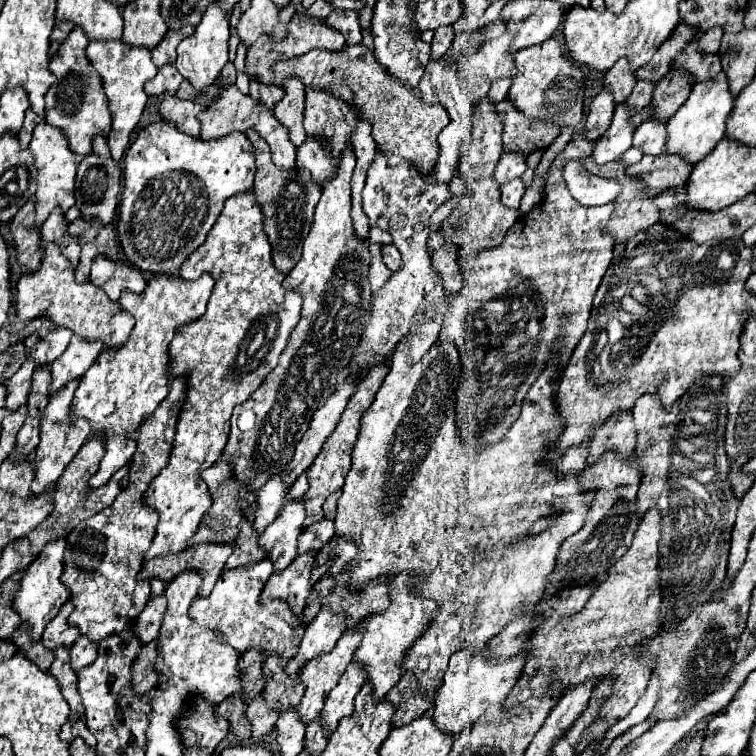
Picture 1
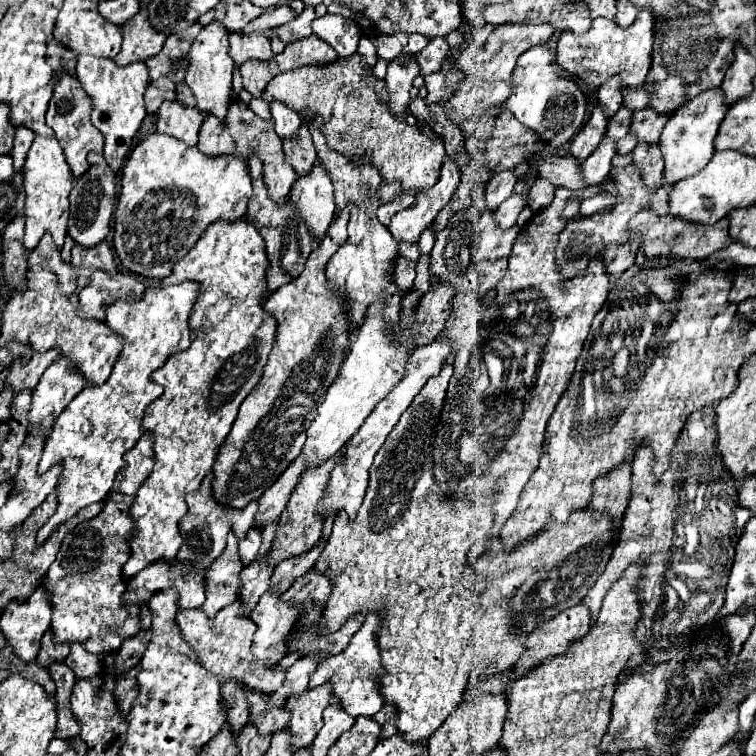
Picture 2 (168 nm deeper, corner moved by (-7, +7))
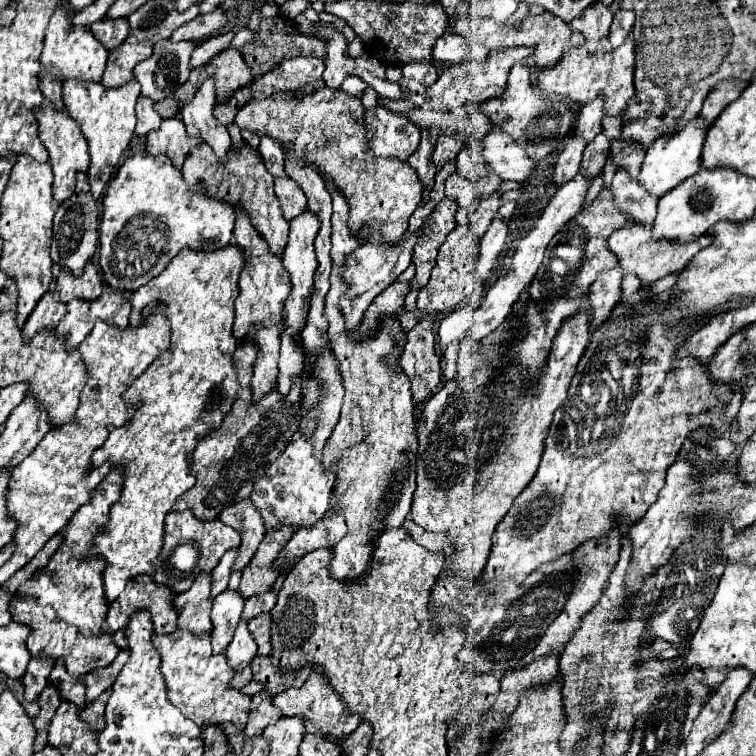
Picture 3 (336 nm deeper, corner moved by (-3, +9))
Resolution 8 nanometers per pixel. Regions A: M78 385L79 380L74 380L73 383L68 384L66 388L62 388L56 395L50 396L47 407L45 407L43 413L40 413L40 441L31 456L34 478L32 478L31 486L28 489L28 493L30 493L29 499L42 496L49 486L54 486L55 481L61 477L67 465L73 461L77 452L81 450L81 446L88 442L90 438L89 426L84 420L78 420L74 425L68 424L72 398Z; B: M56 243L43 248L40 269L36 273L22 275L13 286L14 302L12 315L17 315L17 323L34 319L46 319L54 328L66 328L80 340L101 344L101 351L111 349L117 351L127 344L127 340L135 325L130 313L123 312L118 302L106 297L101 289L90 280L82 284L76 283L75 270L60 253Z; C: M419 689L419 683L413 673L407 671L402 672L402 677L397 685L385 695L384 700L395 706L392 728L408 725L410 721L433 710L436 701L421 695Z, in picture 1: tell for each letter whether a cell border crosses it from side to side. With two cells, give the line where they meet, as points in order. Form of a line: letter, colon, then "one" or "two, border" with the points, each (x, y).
A: one
B: one
C: one

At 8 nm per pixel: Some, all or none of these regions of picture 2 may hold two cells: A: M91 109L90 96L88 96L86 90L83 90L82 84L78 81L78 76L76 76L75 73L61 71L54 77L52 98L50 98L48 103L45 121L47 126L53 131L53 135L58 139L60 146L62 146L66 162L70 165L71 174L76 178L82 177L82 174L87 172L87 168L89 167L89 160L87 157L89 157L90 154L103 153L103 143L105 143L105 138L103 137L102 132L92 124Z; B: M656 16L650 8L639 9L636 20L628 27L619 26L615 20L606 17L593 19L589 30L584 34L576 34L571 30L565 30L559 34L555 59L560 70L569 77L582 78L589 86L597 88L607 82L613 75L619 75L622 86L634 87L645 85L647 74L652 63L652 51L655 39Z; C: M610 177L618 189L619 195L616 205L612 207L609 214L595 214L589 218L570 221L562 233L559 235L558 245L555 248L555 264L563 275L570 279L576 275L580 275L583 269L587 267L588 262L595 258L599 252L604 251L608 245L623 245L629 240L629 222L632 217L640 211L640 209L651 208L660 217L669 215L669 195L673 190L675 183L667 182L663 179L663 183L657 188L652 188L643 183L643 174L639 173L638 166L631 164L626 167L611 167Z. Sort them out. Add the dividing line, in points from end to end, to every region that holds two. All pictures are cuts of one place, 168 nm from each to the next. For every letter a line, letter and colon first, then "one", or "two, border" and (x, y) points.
A: one
B: one
C: one

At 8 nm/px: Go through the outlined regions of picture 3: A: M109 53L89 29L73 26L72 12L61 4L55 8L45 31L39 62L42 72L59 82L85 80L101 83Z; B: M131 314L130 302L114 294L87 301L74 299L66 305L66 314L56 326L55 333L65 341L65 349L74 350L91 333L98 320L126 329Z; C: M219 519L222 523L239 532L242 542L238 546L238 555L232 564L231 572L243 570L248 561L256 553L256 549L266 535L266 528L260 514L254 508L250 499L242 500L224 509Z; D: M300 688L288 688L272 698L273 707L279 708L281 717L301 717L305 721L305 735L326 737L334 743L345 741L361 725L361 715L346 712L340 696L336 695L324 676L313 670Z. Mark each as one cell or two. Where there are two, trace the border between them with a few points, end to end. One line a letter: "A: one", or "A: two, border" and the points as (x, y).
A: one
B: one
C: one
D: one

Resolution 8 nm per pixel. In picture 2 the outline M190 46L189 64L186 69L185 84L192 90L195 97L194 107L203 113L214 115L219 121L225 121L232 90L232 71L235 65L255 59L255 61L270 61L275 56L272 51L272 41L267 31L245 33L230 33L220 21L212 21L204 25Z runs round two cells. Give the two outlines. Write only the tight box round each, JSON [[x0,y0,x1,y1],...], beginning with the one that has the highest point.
[[185,21,235,121],[229,31,275,65]]

